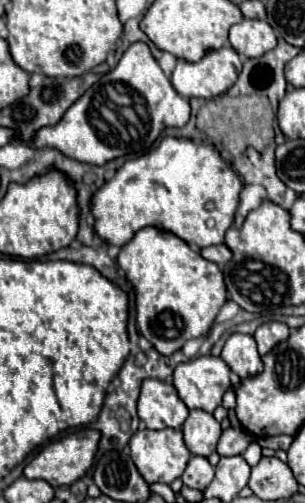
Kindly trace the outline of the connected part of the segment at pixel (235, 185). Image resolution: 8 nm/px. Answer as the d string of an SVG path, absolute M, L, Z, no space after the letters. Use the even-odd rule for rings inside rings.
M168 136L156 150L126 160L116 176L94 194L94 230L108 244L116 246L124 246L146 226L172 232L190 246L206 248L222 244L226 230L234 222L242 188L244 182L220 156L214 144ZM210 200L214 202L214 210L206 210Z

